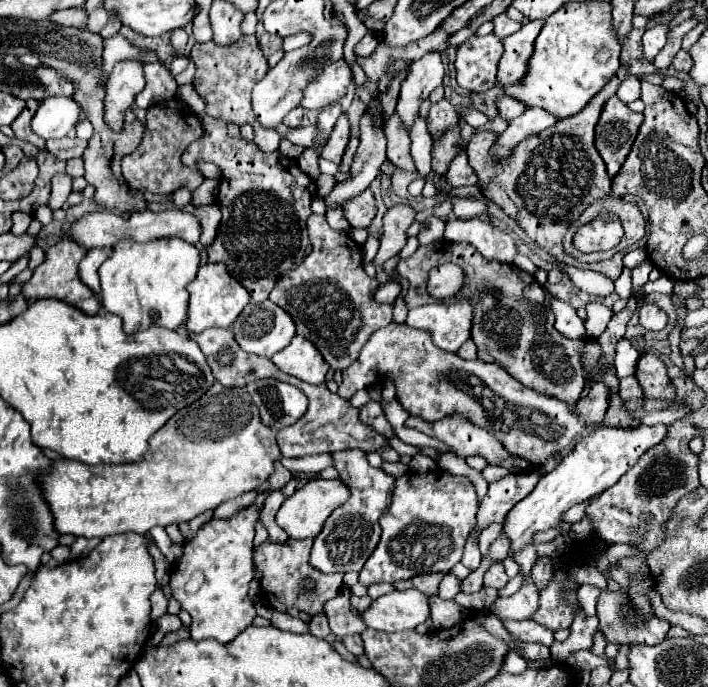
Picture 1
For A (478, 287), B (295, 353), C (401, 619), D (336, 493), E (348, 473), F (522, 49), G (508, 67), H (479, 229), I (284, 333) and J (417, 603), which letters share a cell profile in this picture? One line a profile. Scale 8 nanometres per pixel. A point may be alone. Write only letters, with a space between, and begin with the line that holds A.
A
B
C J
D
E
F G
H
I

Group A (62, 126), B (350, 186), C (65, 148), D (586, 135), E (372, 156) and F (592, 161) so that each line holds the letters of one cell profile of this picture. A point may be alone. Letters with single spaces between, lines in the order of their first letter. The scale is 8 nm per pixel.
A
B E
C
D F

